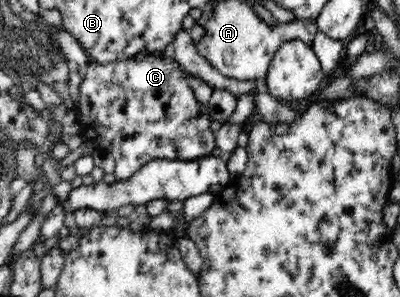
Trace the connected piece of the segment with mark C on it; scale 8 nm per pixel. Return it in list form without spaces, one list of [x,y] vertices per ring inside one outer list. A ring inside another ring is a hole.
[[[166,49],[163,52],[141,52],[128,60],[108,63],[104,66],[89,64],[85,67],[83,73],[82,84],[80,85],[80,106],[76,109],[78,121],[83,128],[82,135],[90,141],[96,149],[107,152],[113,156],[113,160],[115,161],[114,175],[117,181],[131,178],[137,170],[143,168],[143,166],[145,166],[147,162],[151,162],[151,160],[167,158],[173,161],[193,161],[194,159],[209,157],[211,155],[211,150],[216,146],[216,140],[214,131],[211,129],[212,119],[210,118],[208,104],[203,104],[203,102],[199,102],[199,100],[195,98],[195,88],[191,86],[191,82],[187,79],[188,76],[186,76],[185,70],[175,59],[170,49]]]

